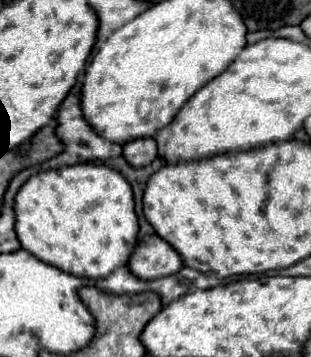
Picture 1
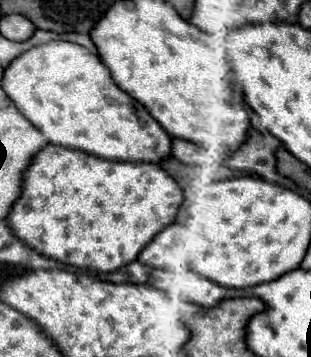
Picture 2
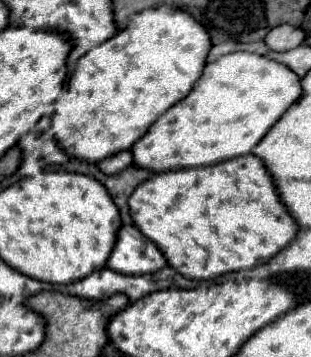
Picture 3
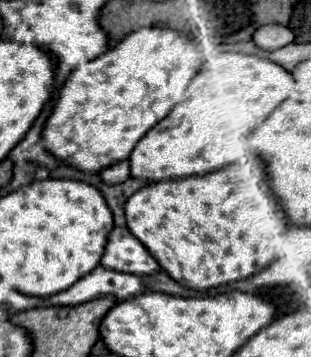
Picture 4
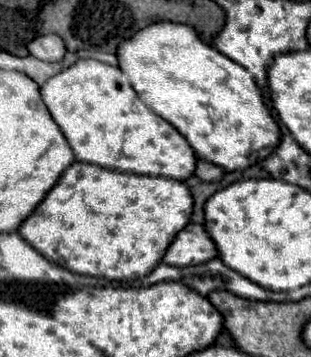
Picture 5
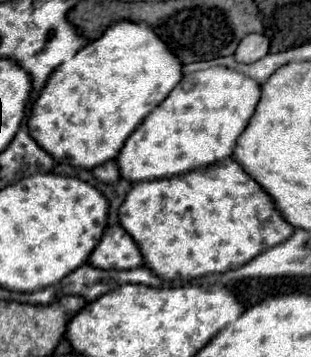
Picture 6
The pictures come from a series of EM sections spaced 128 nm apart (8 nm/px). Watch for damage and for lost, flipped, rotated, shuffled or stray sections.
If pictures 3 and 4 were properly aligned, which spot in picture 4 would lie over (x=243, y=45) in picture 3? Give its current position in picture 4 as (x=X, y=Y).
(x=242, y=41)

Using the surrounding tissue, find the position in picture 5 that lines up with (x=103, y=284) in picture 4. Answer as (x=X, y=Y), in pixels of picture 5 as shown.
(x=207, y=278)

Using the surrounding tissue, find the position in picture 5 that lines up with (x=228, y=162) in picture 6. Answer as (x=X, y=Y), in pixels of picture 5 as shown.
(x=85, y=167)

